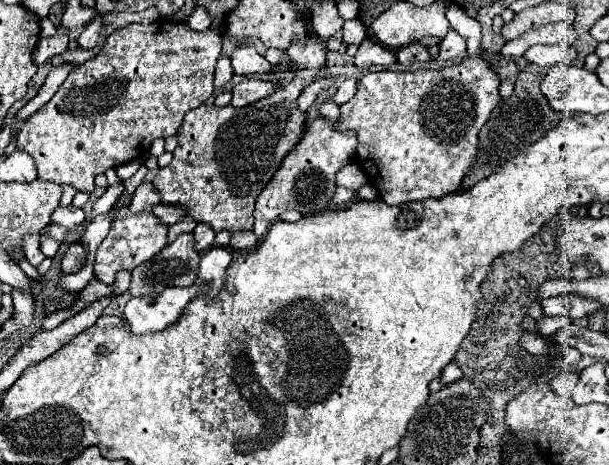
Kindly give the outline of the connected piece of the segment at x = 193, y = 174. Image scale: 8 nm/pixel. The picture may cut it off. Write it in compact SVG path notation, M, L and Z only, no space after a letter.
M307 35L305 41L291 41L291 47L287 49L287 63L281 65L277 71L281 73L279 83L283 89L279 93L273 93L271 97L265 97L263 101L257 101L255 105L235 109L231 105L217 107L211 103L203 103L197 109L187 111L177 137L179 145L173 151L173 161L159 169L153 183L161 193L161 203L173 203L173 205L185 205L187 215L191 215L197 223L209 223L215 231L227 229L227 231L249 231L253 227L253 209L255 199L271 181L277 165L281 163L281 157L291 151L291 147L299 141L299 135L303 131L307 115L297 109L297 97L303 91L305 85L309 85L317 75L319 69L325 67L325 41L315 35Z

